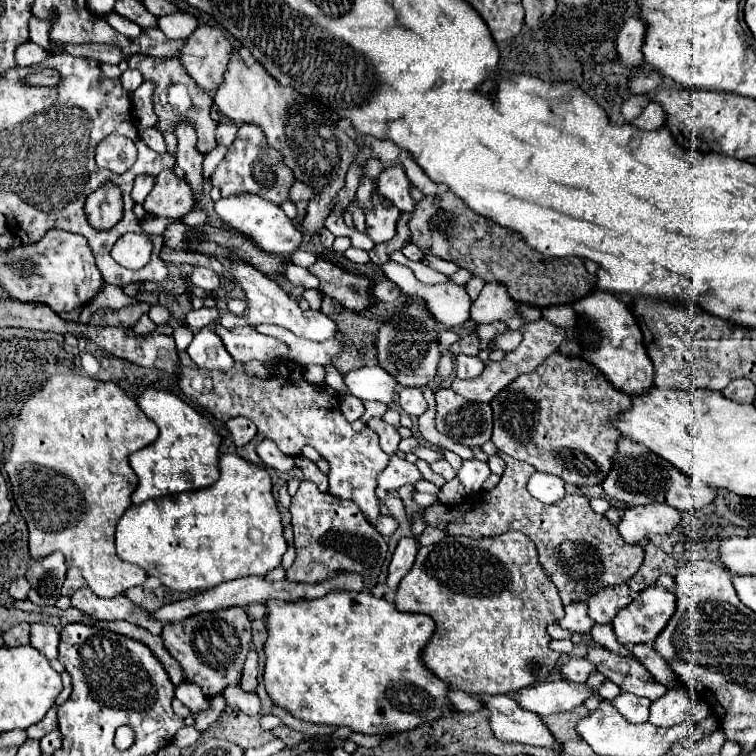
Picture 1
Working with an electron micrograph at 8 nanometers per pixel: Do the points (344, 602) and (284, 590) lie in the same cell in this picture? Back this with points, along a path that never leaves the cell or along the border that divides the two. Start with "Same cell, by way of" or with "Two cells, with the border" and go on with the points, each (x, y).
Two cells, with the border (265, 604), (273, 600), (283, 602), (314, 600), (325, 597), (328, 593), (334, 591), (360, 592), (365, 588)

